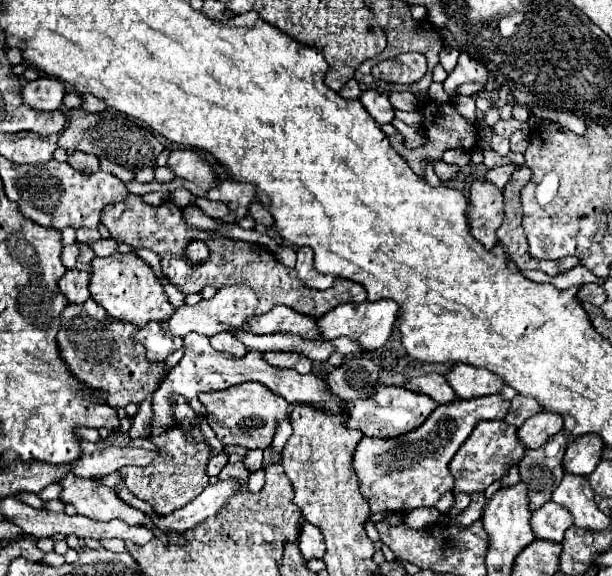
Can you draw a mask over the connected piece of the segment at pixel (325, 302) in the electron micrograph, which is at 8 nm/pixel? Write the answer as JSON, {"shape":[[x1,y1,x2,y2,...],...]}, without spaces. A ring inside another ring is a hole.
{"shape":[[130,193,124,201,104,207,102,225,106,225,106,229,110,231,110,235,118,243,128,243,128,245,134,245,134,247,146,247,146,249,152,249,154,253,158,253,164,275,184,295,198,293,206,285,212,285,212,287,248,285,256,291,256,295,260,299,256,313,266,313,276,305,286,305,286,307,292,307,294,311,308,315,308,317,314,317,314,319,322,317,324,313,328,313,336,305,362,303,366,299,366,289,360,283,354,283,354,281,348,281,348,279,336,279,332,289,326,289,326,291,308,289,306,285,300,285,296,271,284,267,264,247,260,247,260,245,256,247,256,245,244,243,244,241,232,241,232,239,226,239,226,237,216,237,216,235,202,233,202,231,188,227,184,223,182,211,172,201,166,201,158,207,154,207,154,205,144,203,144,199,140,195],[192,239,206,241,206,245,210,247,208,263,188,265,188,261,184,257,184,249]]}

